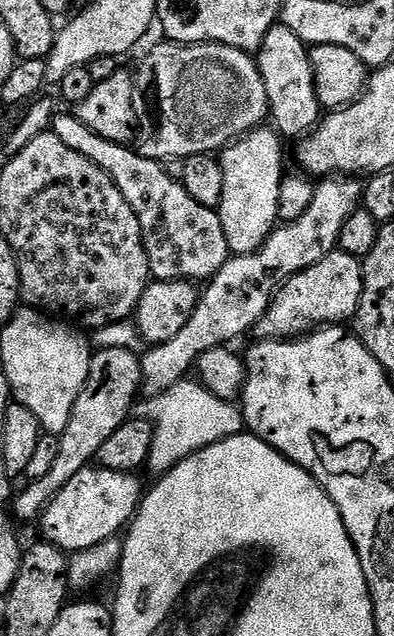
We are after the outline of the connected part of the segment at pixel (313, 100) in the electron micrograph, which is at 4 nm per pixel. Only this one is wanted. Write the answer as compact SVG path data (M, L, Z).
M280 24L263 36L261 49L256 51L257 67L263 76L269 104L271 122L286 139L300 140L317 127L323 117L323 108L315 92L315 72L311 72L310 47L305 45L291 28Z

